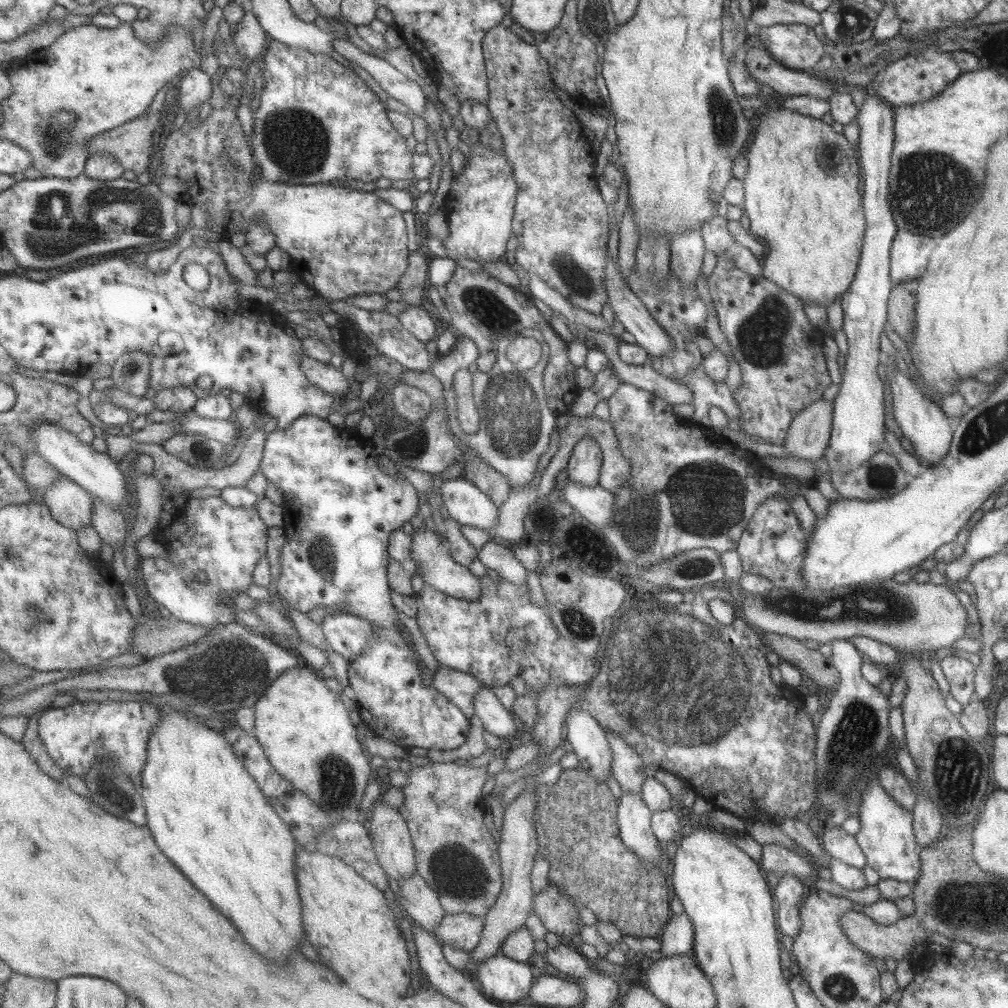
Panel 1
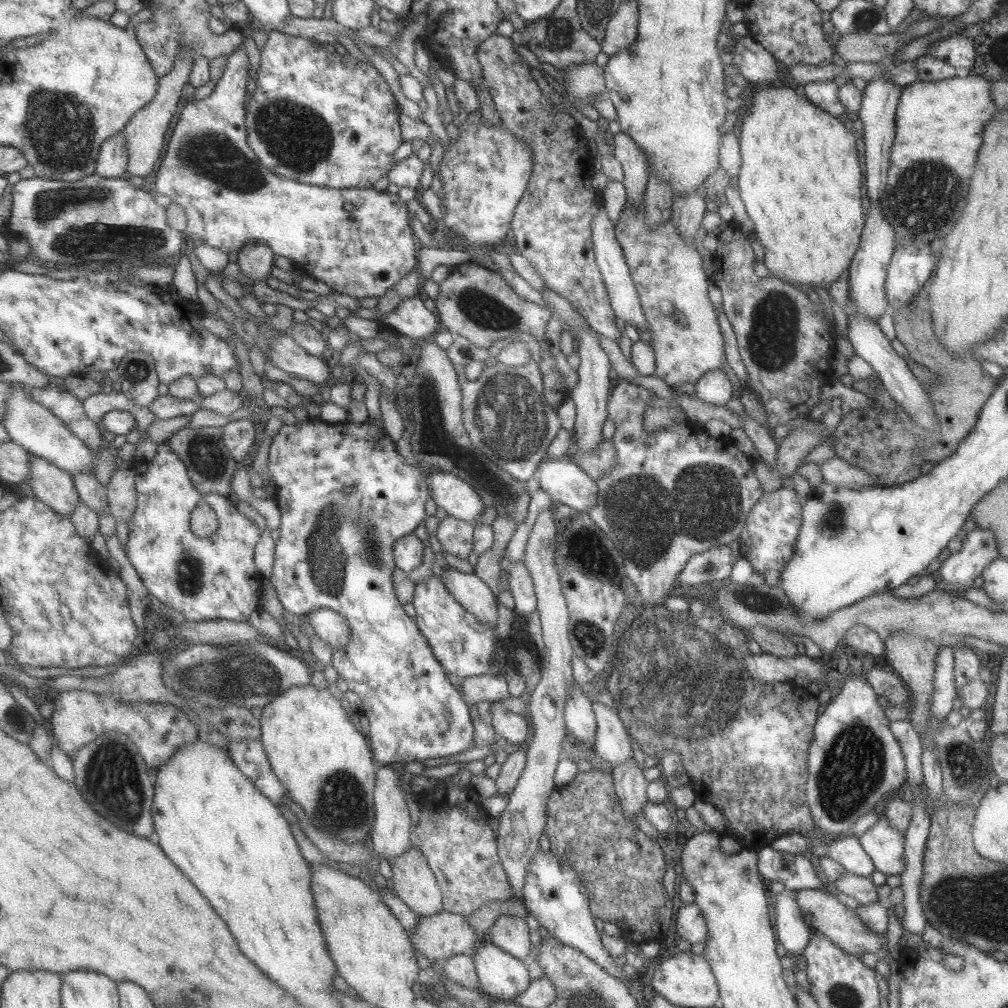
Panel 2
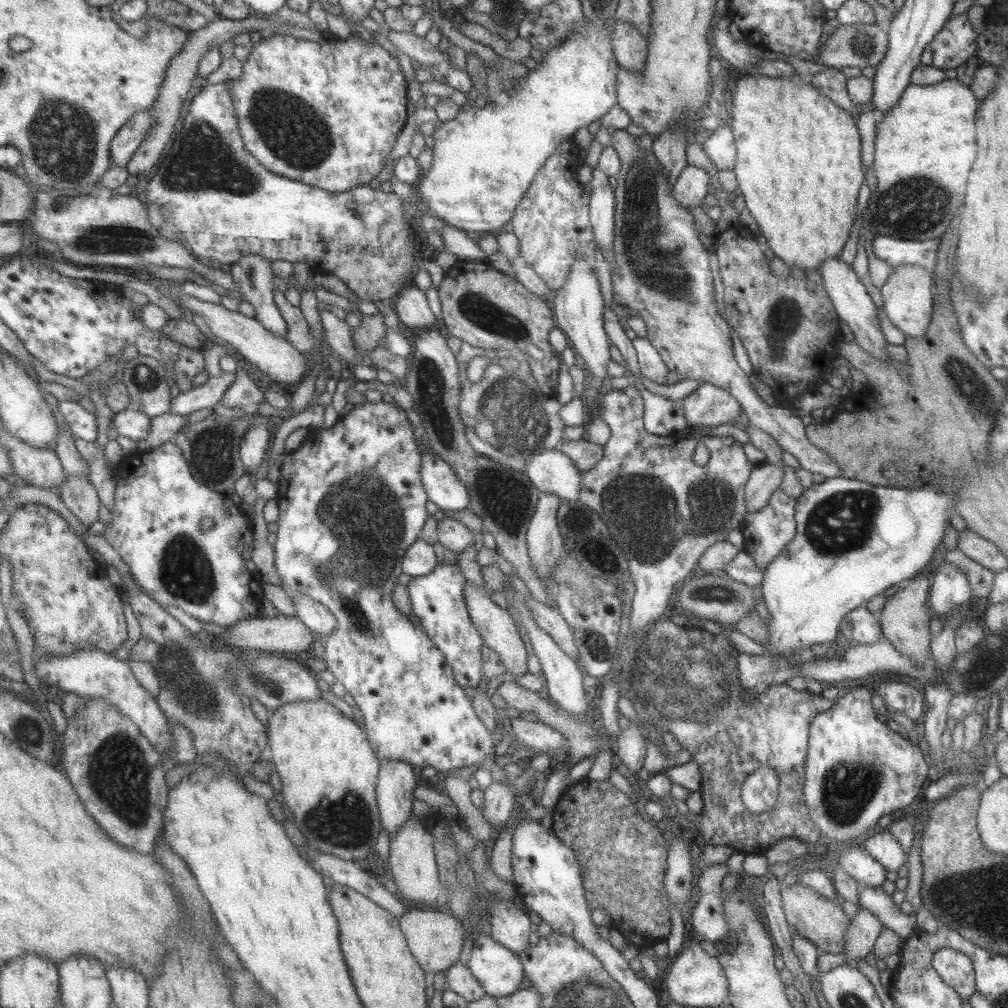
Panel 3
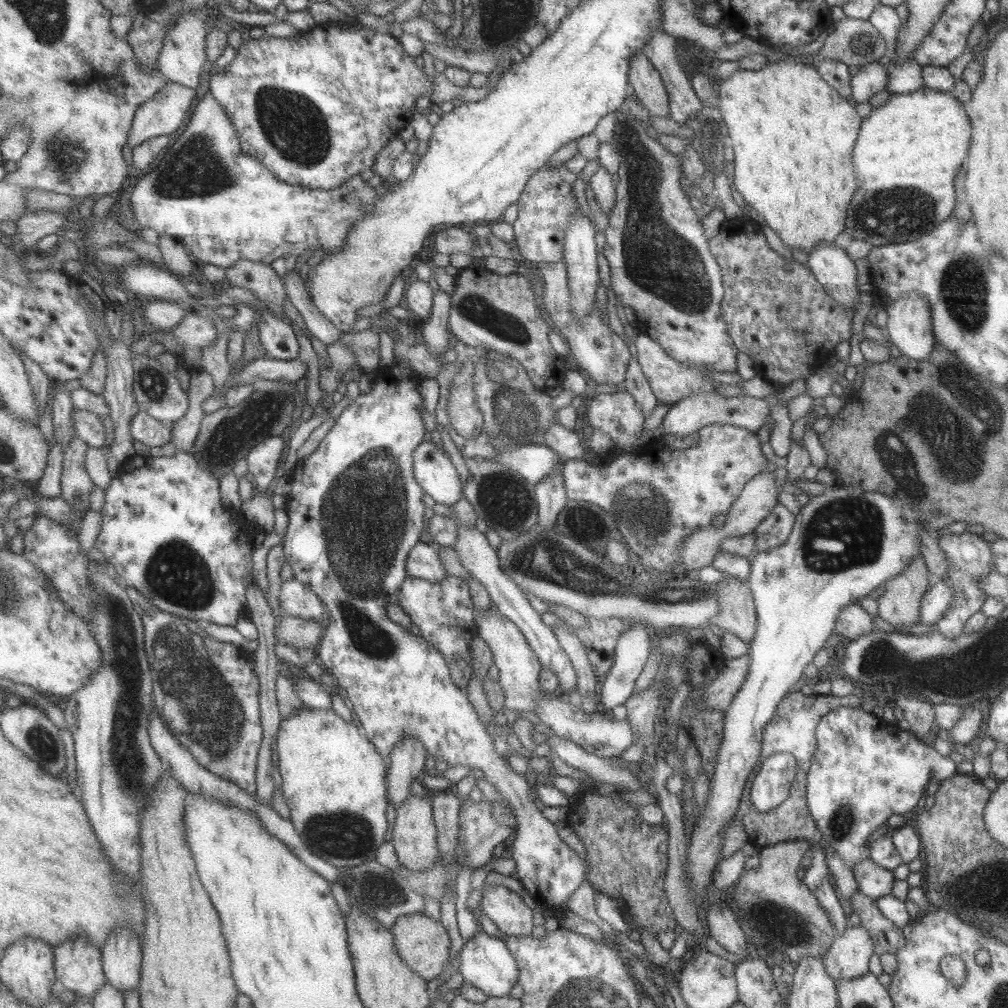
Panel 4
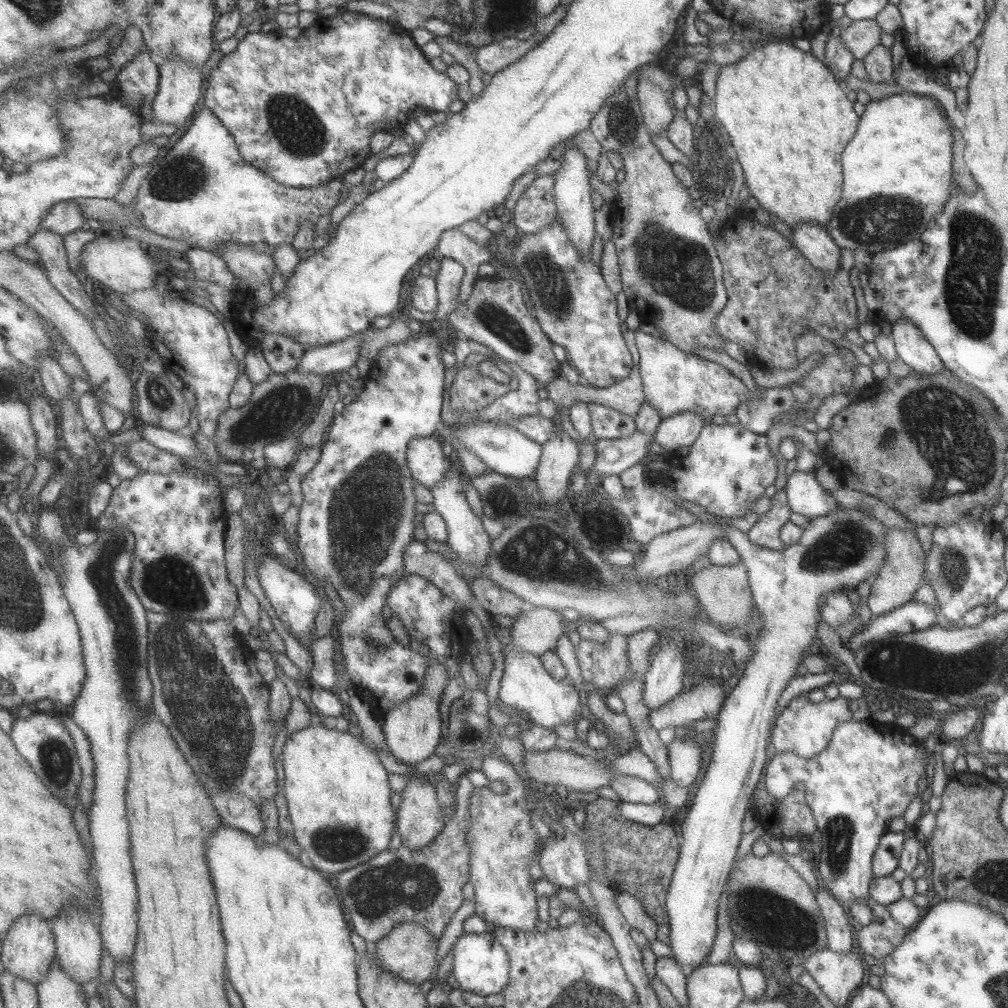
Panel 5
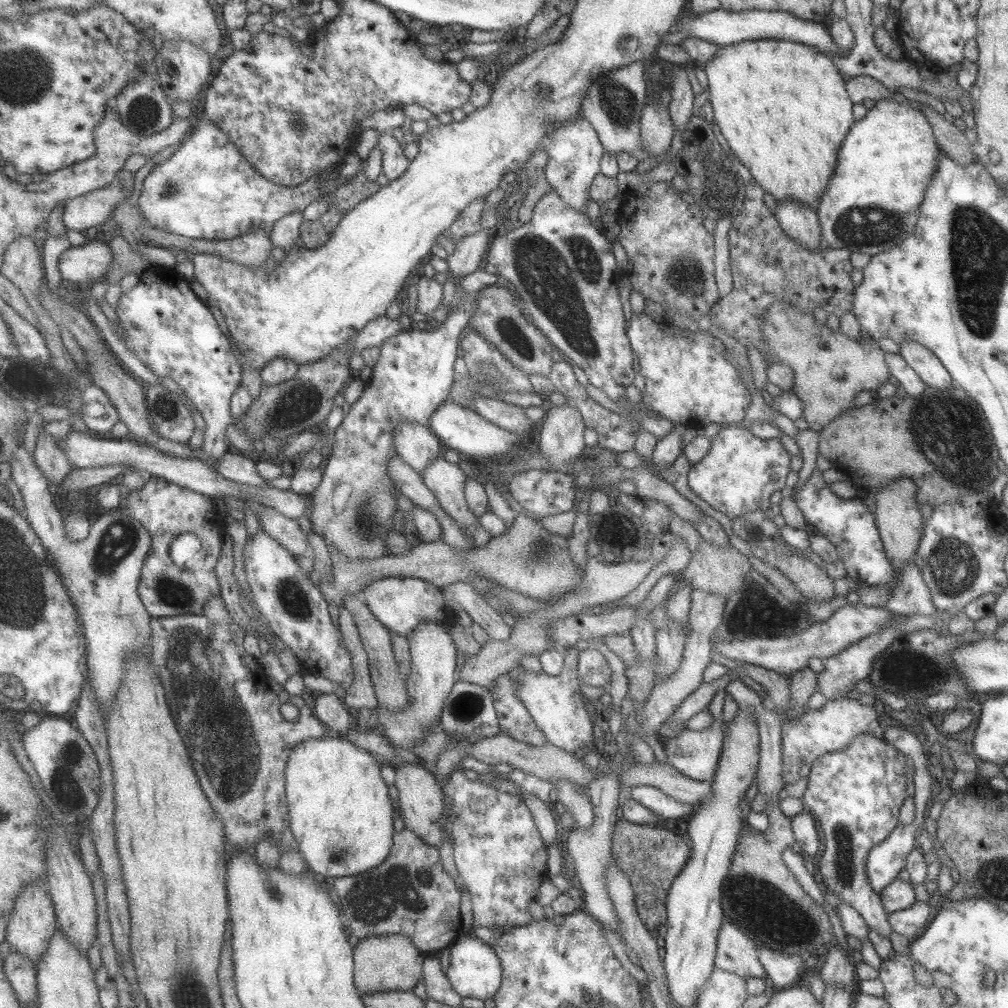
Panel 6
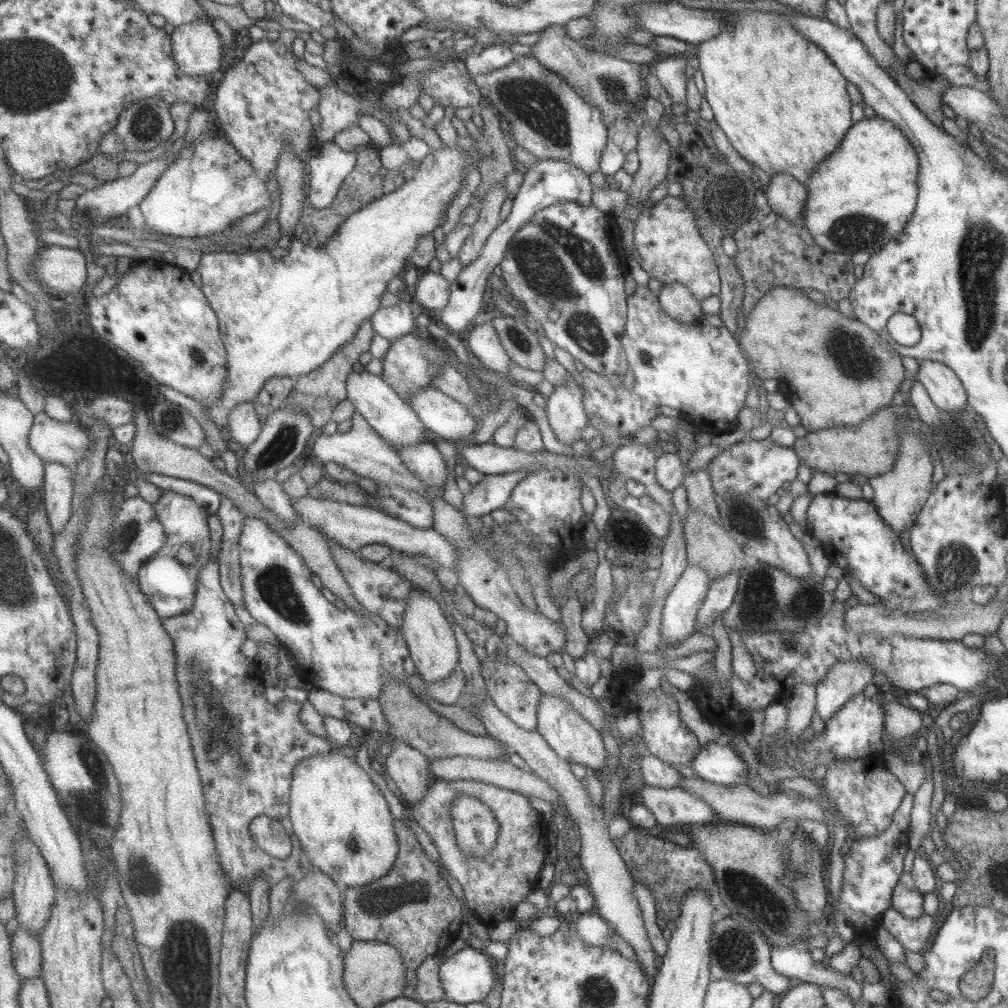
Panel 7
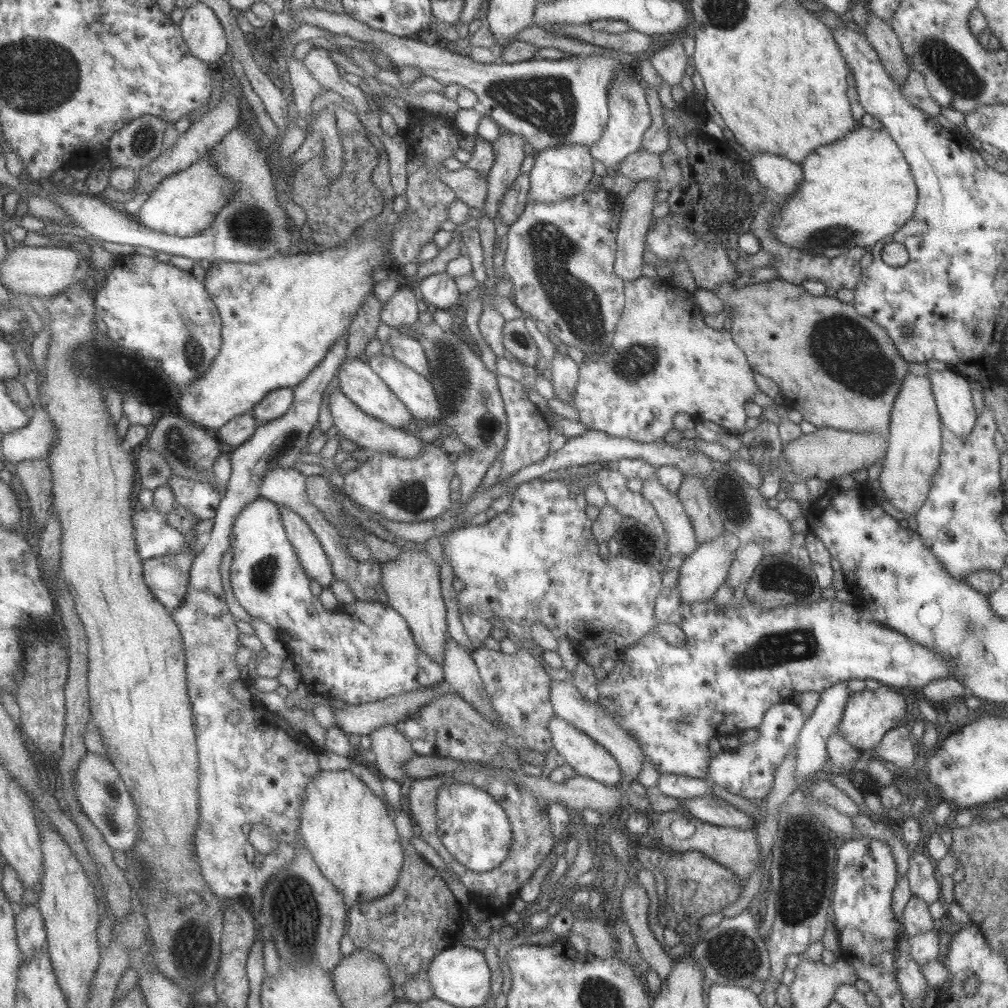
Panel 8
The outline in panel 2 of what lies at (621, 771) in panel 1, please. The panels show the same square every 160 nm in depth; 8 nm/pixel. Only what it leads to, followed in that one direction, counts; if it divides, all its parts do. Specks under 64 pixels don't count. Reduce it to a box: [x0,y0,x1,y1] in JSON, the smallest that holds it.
[593,702,633,766]

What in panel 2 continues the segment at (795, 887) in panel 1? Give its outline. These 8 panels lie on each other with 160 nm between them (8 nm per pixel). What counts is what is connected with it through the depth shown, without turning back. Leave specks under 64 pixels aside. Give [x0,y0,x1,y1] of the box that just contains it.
[775,890,813,954]

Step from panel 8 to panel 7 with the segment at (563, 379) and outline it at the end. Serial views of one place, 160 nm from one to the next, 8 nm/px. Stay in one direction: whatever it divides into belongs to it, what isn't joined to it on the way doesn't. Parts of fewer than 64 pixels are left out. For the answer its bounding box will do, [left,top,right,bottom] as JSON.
[545,378,588,447]

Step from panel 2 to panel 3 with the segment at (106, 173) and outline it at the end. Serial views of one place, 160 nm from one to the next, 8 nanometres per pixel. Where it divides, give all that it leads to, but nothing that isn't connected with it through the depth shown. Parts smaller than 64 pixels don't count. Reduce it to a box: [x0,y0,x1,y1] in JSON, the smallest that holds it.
[112,111,154,166]

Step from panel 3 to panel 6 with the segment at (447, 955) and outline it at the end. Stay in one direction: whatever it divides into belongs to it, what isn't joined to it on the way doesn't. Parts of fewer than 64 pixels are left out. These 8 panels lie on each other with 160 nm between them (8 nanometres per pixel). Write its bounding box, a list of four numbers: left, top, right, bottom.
[355,934,428,996]

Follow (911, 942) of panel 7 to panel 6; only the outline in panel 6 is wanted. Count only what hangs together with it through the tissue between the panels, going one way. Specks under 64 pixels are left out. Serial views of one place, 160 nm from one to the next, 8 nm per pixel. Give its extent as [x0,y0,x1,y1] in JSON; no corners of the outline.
[888,901,929,941]

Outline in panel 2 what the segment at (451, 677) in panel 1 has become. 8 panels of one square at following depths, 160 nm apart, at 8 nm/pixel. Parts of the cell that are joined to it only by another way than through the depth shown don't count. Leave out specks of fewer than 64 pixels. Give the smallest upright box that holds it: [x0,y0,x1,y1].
[458,673,511,706]

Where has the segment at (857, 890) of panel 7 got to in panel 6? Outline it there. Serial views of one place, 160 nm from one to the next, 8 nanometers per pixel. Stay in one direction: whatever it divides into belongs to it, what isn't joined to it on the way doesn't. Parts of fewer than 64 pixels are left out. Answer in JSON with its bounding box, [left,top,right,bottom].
[866,806,925,894]

